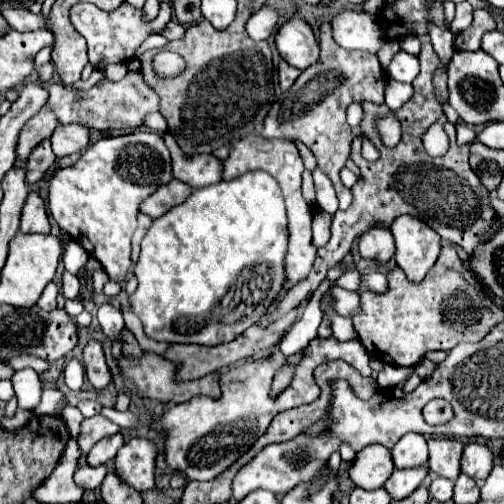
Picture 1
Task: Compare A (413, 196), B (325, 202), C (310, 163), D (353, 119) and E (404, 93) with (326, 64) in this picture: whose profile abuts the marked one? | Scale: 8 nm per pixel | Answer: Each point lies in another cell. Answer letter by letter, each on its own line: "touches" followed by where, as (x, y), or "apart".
A: touches (351, 201)
B: touches (331, 184)
C: touches (309, 150)
D: touches (345, 113)
E: touches (384, 90)

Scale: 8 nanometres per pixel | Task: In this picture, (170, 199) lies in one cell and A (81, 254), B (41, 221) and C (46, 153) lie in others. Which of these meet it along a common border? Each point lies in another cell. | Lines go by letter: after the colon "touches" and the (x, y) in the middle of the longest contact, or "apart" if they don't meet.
A: apart
B: apart
C: apart

